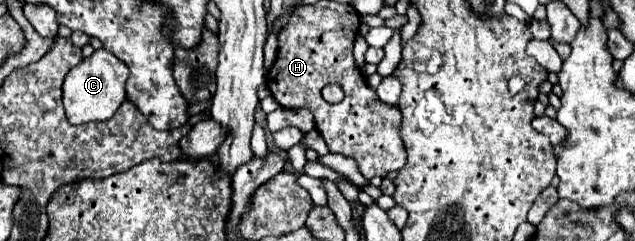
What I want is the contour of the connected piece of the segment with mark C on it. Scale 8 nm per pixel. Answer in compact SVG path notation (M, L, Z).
M98 49L92 57L80 61L64 79L64 111L72 125L110 119L126 99L124 83L128 79L128 67L116 59L110 51Z

